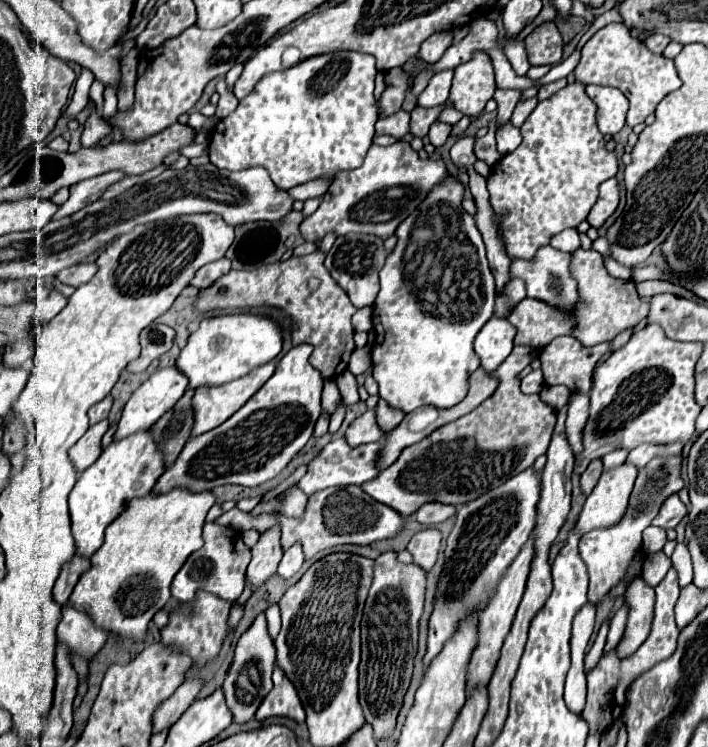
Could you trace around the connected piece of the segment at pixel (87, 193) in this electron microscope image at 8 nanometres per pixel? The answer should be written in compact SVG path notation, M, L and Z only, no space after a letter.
M109 171L109 173L105 173L105 175L99 175L99 177L93 177L93 179L89 179L89 181L81 181L81 183L77 183L77 185L73 185L73 187L69 189L69 191L71 191L69 201L59 207L55 219L63 217L63 215L71 215L71 213L75 213L75 211L79 211L79 209L95 203L95 201L103 195L103 191L105 191L111 183L119 181L119 179L123 179L123 173L113 173L113 171Z

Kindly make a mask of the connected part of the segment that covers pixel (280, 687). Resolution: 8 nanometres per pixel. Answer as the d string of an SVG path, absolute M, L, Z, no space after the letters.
M275 665L273 669L273 689L269 691L269 695L265 697L265 701L261 703L255 715L257 721L269 719L269 717L289 717L297 723L305 721L305 711L295 693L295 687L285 677L283 669L279 669L279 665Z

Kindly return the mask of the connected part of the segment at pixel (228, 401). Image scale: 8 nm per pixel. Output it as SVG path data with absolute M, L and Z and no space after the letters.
M269 361L267 365L261 365L259 369L247 373L247 377L239 377L239 381L215 385L215 389L197 389L193 397L195 427L191 435L197 437L227 421L237 409L245 405L247 399L251 399L265 385L273 371L275 361Z

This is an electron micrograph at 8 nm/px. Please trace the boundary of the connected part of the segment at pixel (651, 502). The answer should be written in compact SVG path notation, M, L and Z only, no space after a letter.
M683 455L655 457L655 461L649 461L647 467L643 467L637 475L635 487L629 497L627 513L623 515L623 519L607 529L595 529L581 537L579 555L589 569L589 601L591 603L597 603L605 593L609 593L609 589L613 589L627 577L627 569L633 557L641 551L643 529L649 527L651 521L657 517L663 501L683 489L681 463L683 463Z

